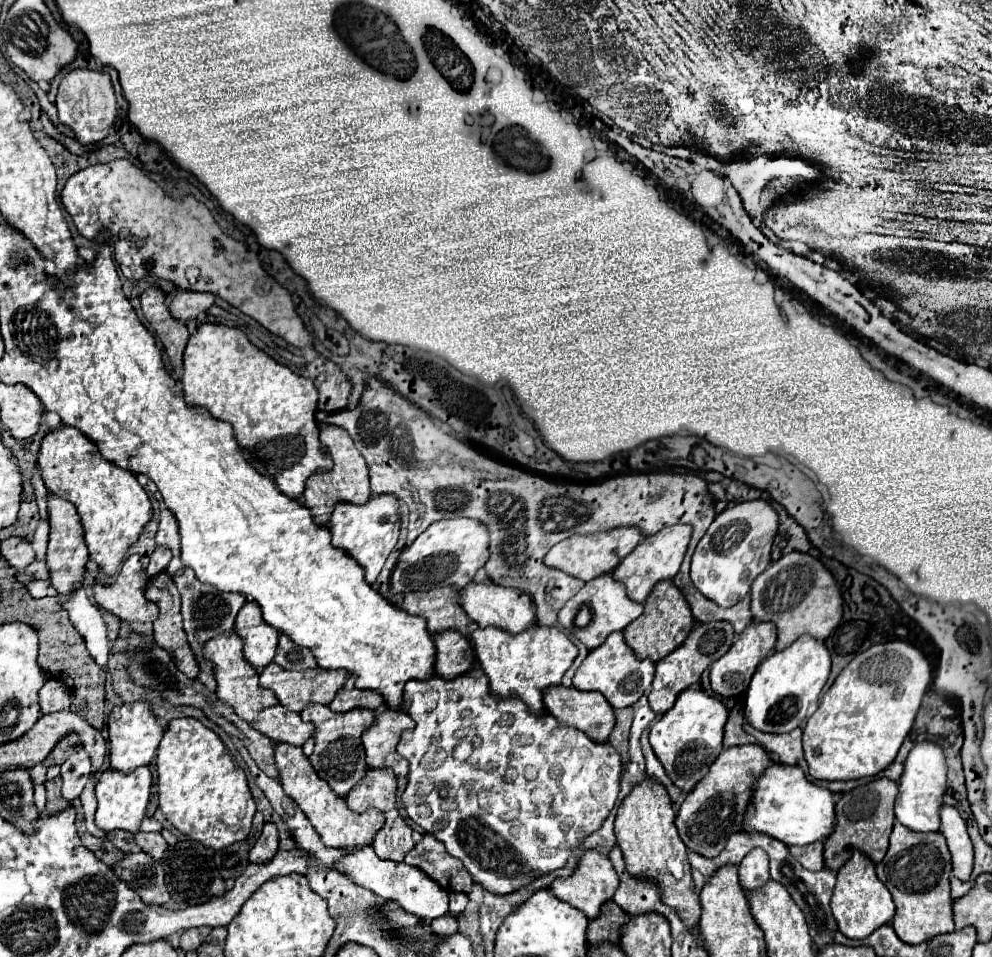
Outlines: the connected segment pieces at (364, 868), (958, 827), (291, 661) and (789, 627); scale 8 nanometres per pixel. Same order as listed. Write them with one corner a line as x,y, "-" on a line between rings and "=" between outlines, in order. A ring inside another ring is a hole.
362,847
356,849
354,853
346,855
342,859
342,863
338,863
340,871
346,871
346,875
350,875
358,885
370,889
374,895
390,901
398,901
406,911
432,921
444,913
448,913
448,893
438,887
438,883
434,883
434,879
430,879
424,871
418,871
416,867
410,867
406,863
394,863
394,861
386,861
380,859
372,847
=
944,805
940,809
940,833
946,837
950,855
952,855
952,873
960,881
968,881
974,865
974,851
966,831
966,821
960,817
956,807
=
280,635
274,663
278,663
282,669
288,669
288,671
306,671
306,669
316,667
314,655
310,655
310,651
306,651
304,647
290,643
290,639
286,639
286,635
=
788,553
752,583
750,611
756,621
770,621
778,627
776,651
782,651
802,635
824,641
842,619
842,595
832,573
818,559
806,553

